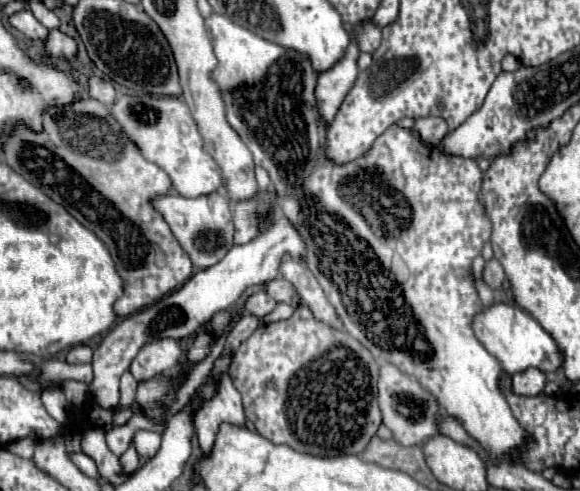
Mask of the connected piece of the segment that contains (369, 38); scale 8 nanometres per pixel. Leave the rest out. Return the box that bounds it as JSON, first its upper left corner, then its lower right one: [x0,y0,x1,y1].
[357,22,381,54]

